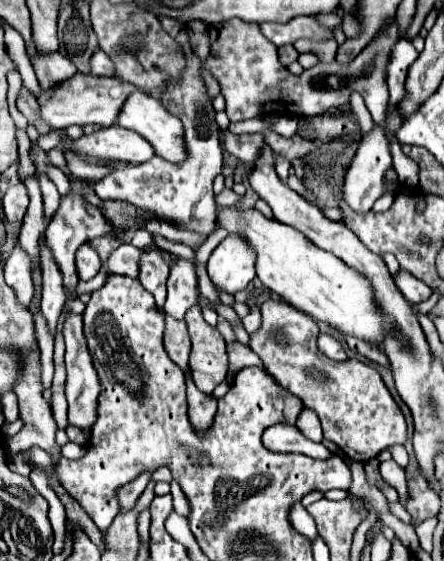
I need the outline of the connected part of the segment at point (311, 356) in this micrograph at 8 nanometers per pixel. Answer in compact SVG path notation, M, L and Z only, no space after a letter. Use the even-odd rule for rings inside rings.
M265 300L261 304L261 326L249 338L249 348L261 358L265 370L289 392L299 396L303 404L317 412L323 424L323 436L335 442L351 460L367 462L393 444L405 444L407 424L401 408L381 380L381 374L369 364L347 358L345 362L329 360L317 348L317 322L281 300ZM305 368L327 372L329 380L307 378Z

